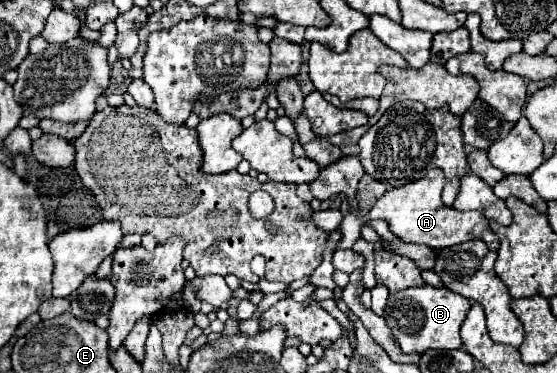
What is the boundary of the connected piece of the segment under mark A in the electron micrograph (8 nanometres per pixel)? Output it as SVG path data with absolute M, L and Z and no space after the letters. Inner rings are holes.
M436 168L436 170L430 170L428 176L422 180L414 180L402 188L386 190L384 196L378 198L378 202L372 206L372 210L364 218L353 216L354 212L350 208L349 214L343 219L340 226L343 238L333 252L338 249L351 249L355 241L360 238L362 224L374 220L374 218L386 220L392 234L398 236L400 240L414 242L414 244L426 244L434 250L462 244L462 242L476 240L476 238L484 240L490 250L498 250L498 240L496 240L494 232L490 230L486 216L482 216L482 212L478 212L478 210L458 212L450 206L444 206L440 200L442 186L444 186L444 174L440 168Z

